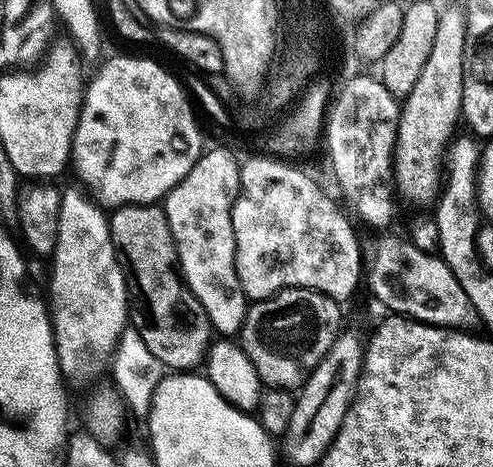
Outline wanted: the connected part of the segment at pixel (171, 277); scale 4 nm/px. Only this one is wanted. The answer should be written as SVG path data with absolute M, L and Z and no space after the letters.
M150 204L147 206L118 206L108 215L109 219L109 231L113 237L113 247L117 250L117 253L123 263L123 269L125 271L125 284L129 287L129 296L132 305L135 307L135 313L131 318L132 329L139 332L139 336L143 340L143 344L147 344L147 348L151 348L151 356L155 356L155 360L159 360L161 365L168 368L173 372L193 372L198 368L197 365L204 363L206 361L209 348L211 343L215 338L215 331L213 326L209 322L209 317L207 312L203 312L203 304L199 304L199 300L195 295L189 291L189 285L185 283L185 279L181 277L178 270L178 260L177 260L177 245L173 239L173 233L169 227L169 221L165 215L164 209L160 205Z

